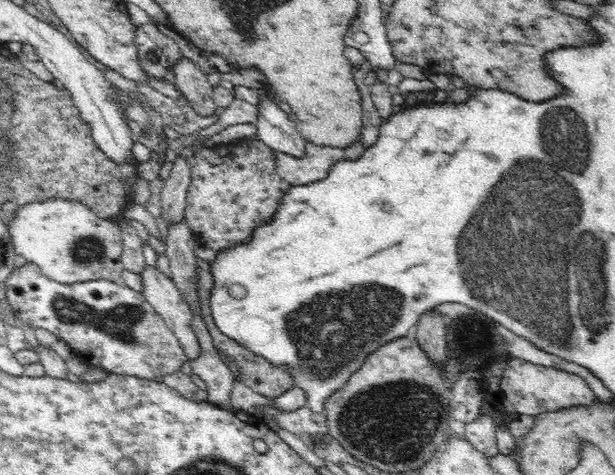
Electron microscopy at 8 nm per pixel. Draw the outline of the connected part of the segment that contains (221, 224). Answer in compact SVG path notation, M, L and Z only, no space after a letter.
M255 137L200 151L190 157L192 185L183 219L203 245L218 253L249 242L254 230L274 217L282 196L292 186L277 173L276 153Z

